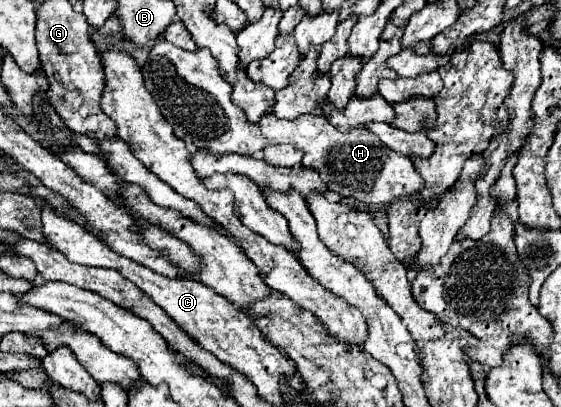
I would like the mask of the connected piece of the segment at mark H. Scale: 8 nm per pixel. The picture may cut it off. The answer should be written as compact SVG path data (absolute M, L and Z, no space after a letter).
M158 41L142 67L142 75L160 113L172 125L174 135L186 143L190 153L206 149L214 155L240 153L254 157L262 147L290 143L304 151L304 167L318 169L328 189L342 197L380 205L412 197L424 189L424 181L414 169L414 163L384 147L366 127L342 133L332 127L324 115L312 113L300 115L294 121L276 119L268 113L260 123L248 123L244 111L230 101L232 87L222 79L218 63L208 49L198 47L196 51L184 51L168 41Z

